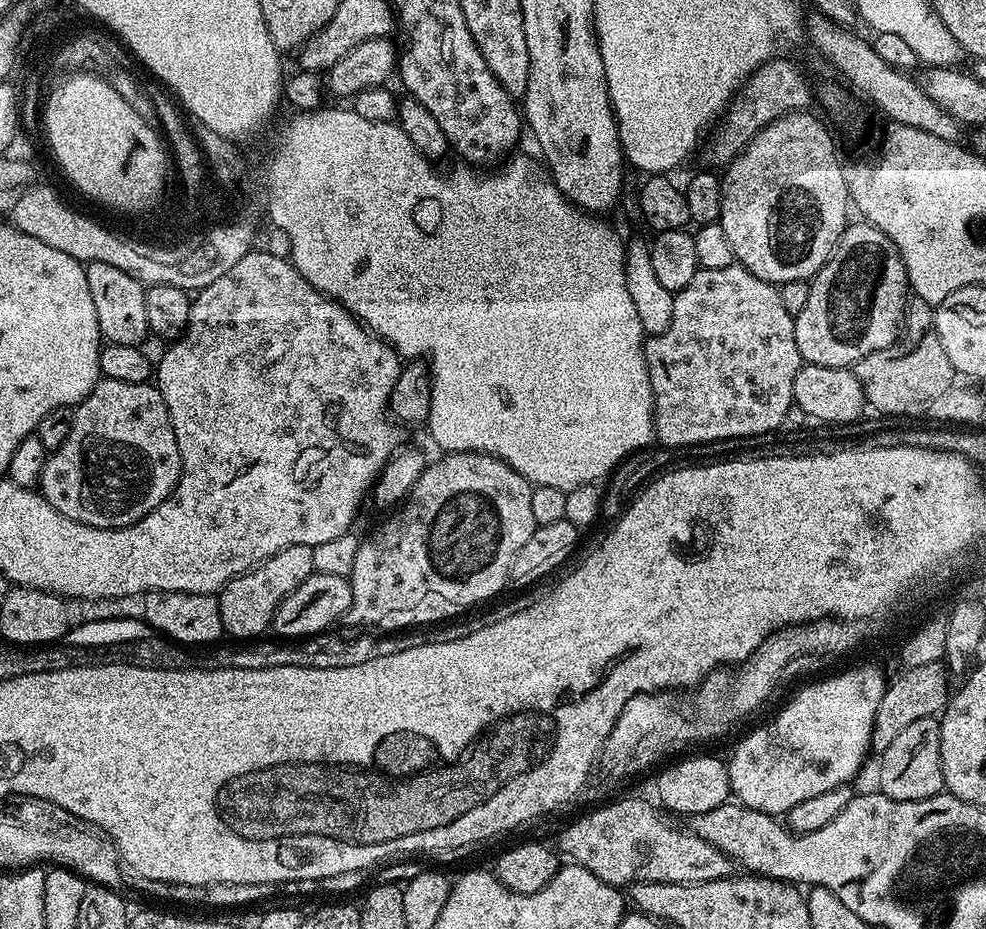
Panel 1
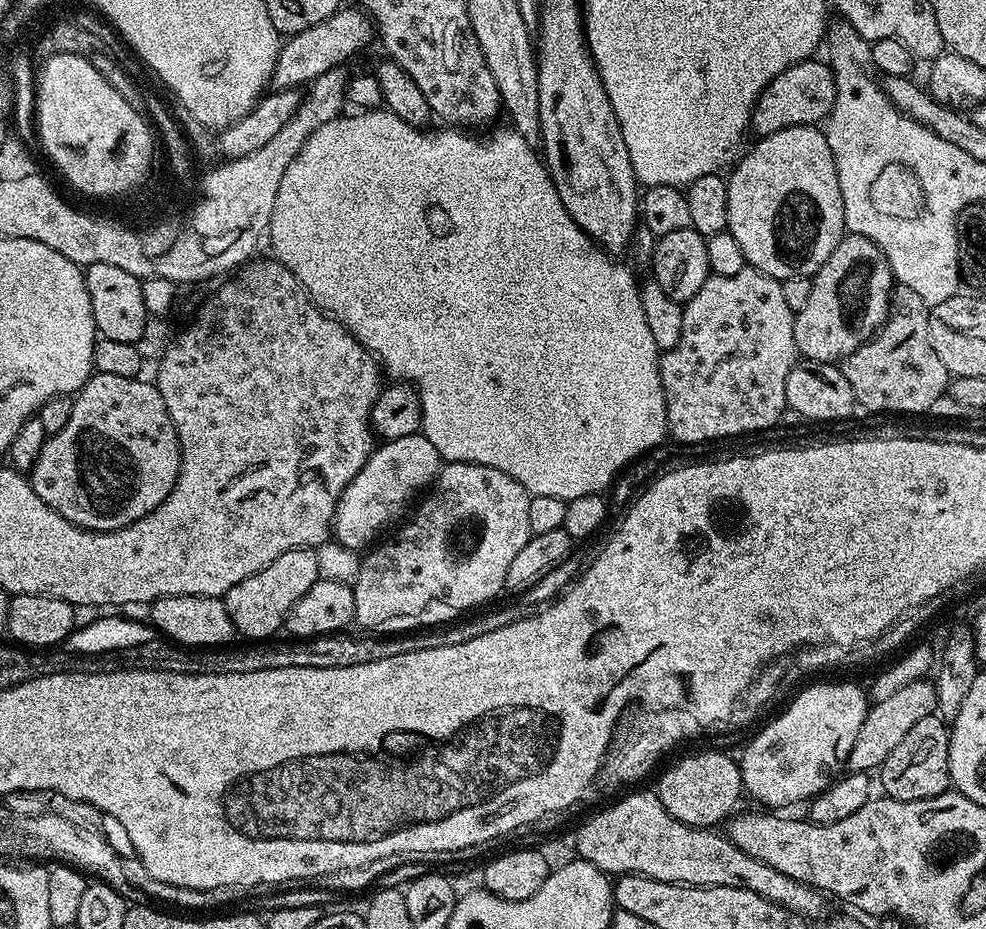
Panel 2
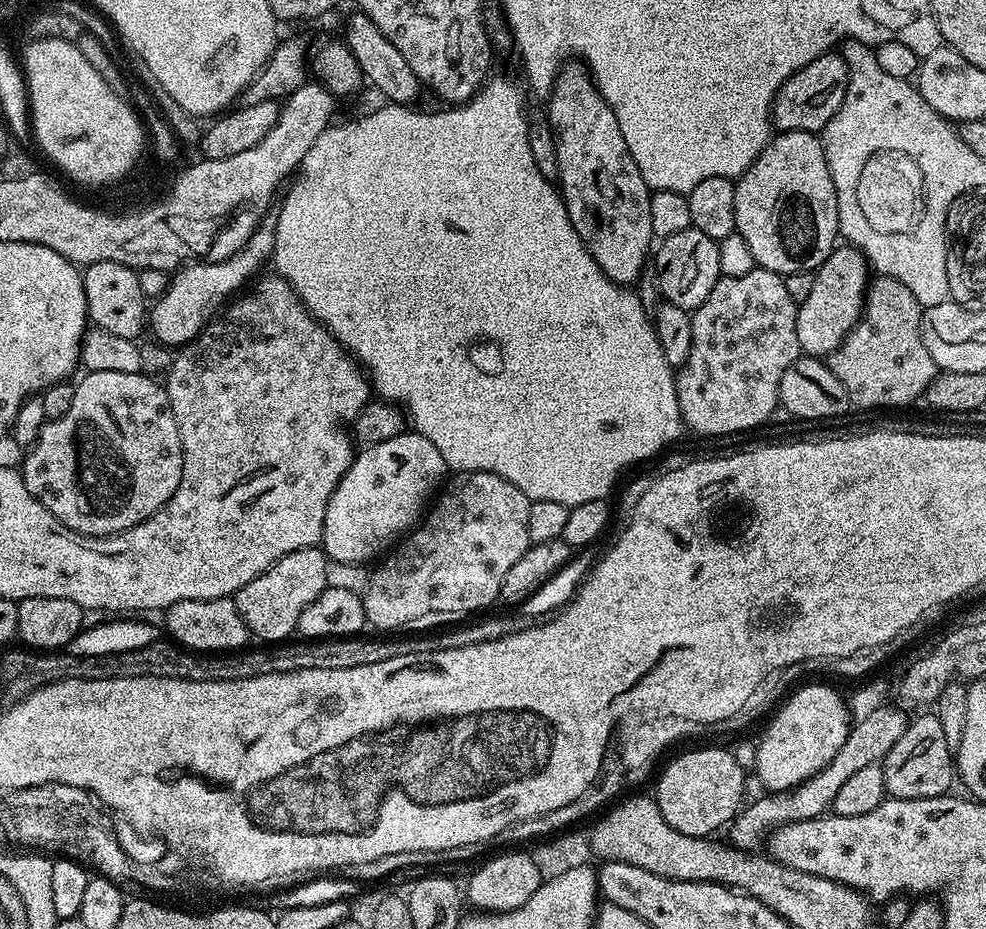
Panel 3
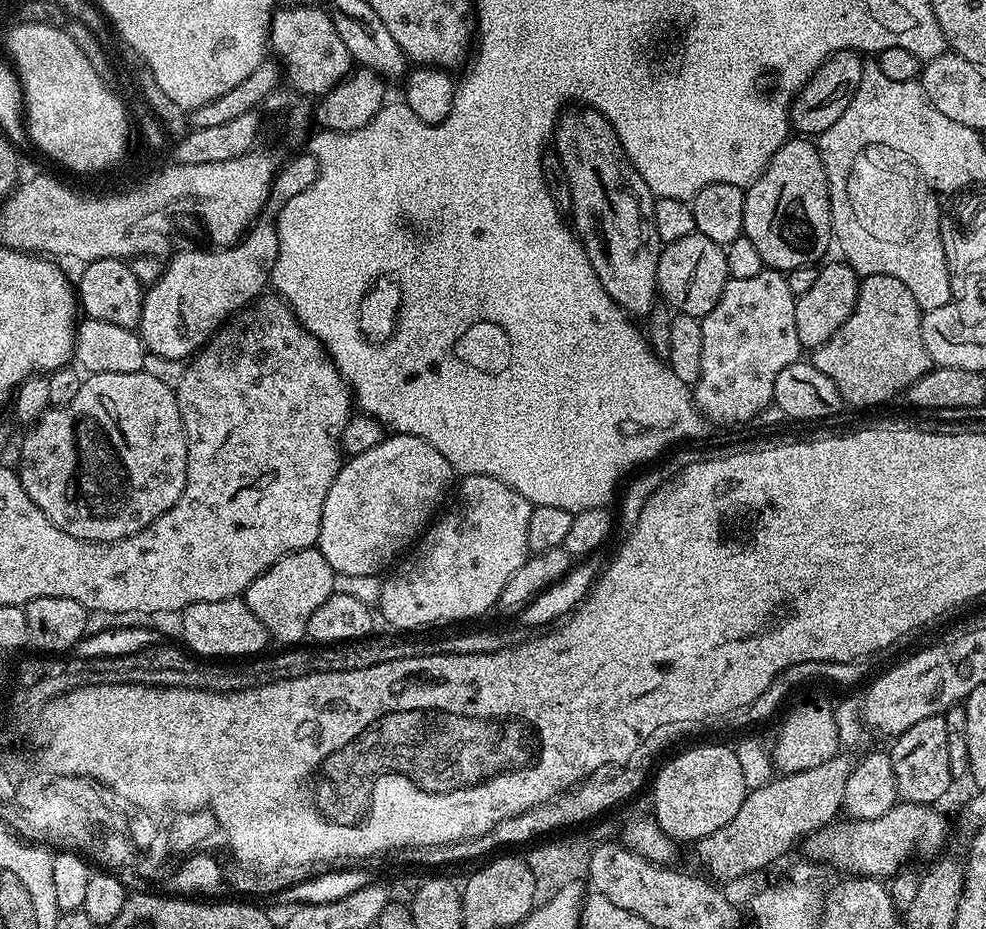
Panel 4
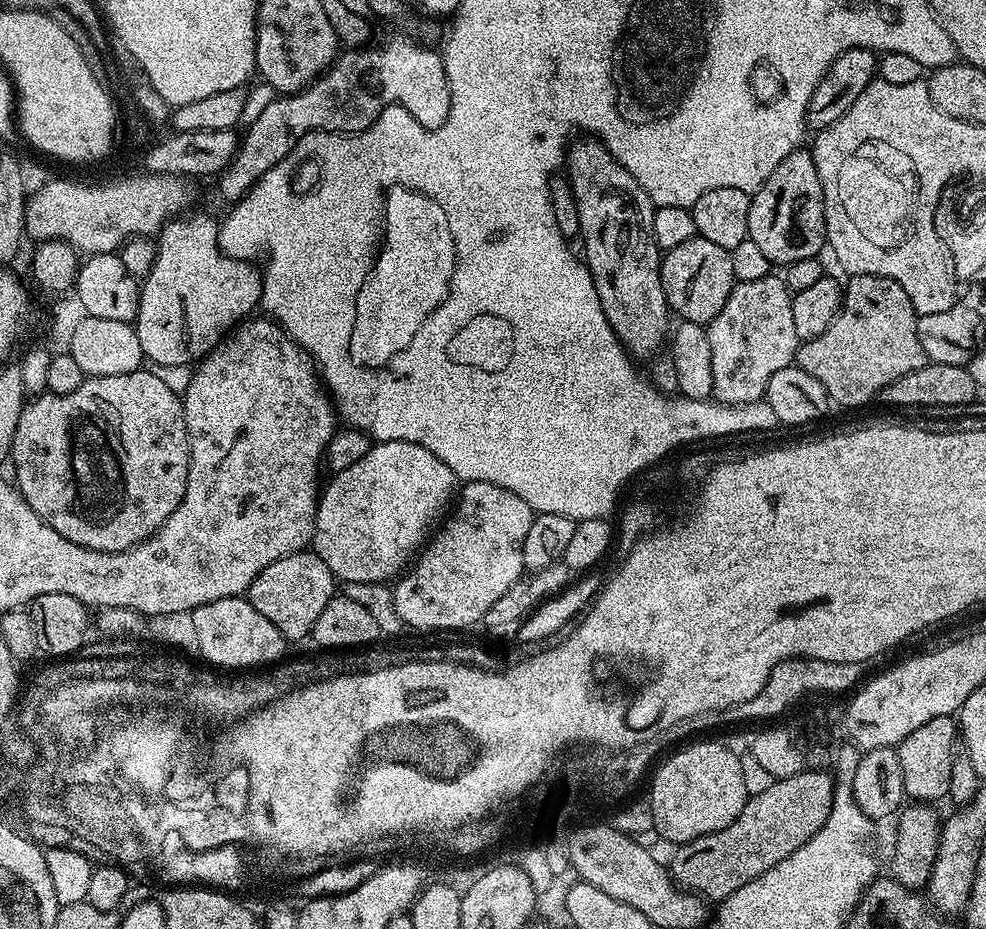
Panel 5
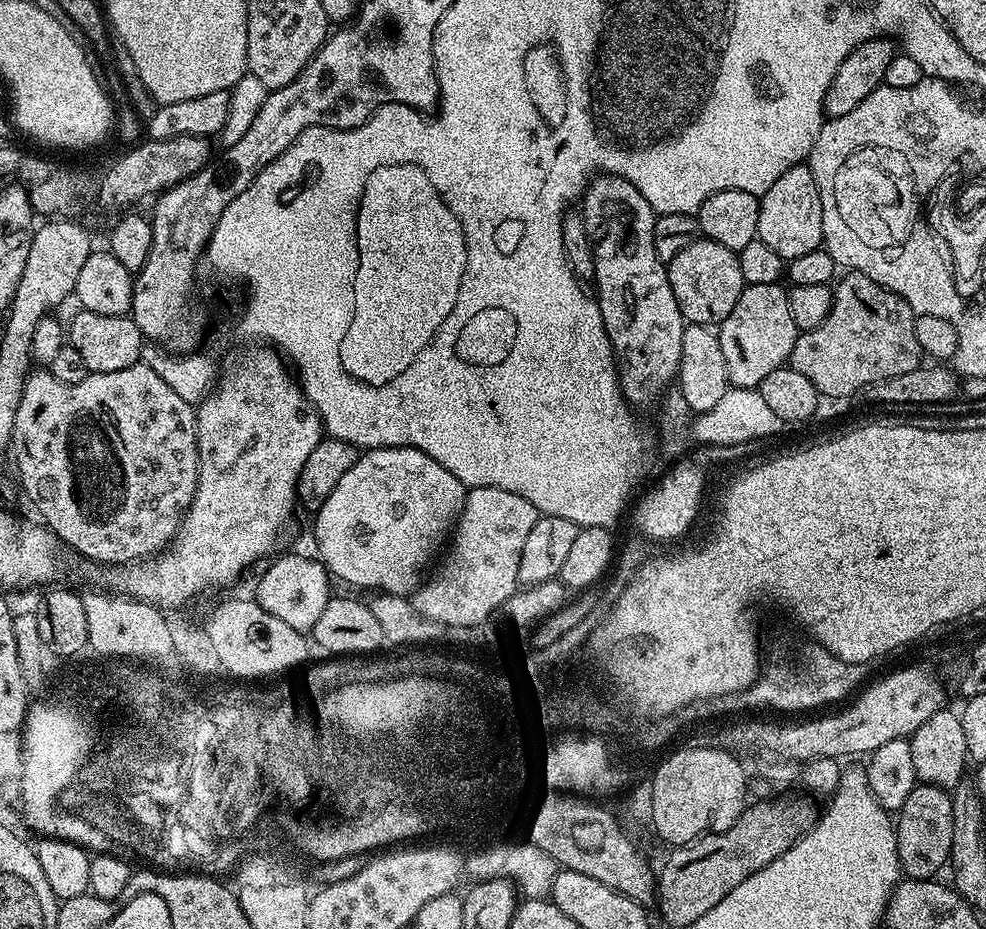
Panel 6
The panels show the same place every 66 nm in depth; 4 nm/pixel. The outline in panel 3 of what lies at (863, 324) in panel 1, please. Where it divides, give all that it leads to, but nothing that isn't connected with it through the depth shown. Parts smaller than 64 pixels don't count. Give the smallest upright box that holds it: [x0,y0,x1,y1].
[796,246,870,358]

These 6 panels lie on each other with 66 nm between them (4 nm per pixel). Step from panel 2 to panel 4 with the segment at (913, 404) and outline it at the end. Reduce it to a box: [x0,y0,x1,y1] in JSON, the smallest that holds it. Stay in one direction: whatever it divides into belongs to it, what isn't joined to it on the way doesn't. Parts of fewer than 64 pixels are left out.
[810,274,933,408]

